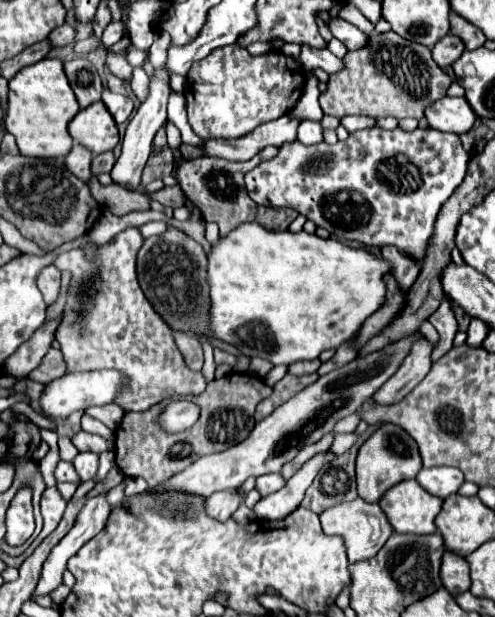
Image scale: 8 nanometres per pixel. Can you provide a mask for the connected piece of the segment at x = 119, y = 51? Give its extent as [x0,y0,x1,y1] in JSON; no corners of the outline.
[106,38,134,82]

